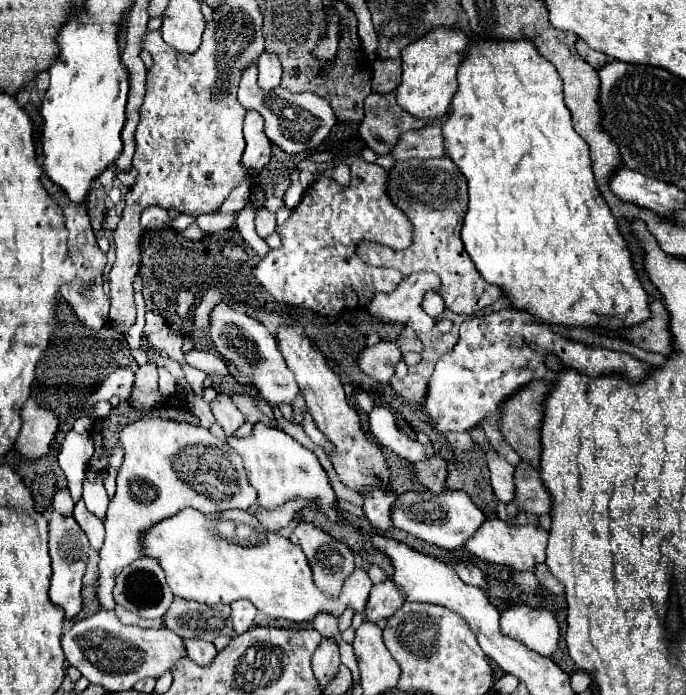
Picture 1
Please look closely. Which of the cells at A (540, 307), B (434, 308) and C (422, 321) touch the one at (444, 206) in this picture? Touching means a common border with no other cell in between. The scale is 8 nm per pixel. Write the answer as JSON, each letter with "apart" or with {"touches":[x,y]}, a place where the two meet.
{"A":{"touches":[472,259]},"B":{"touches":[440,297]},"C":{"touches":[430,272]}}

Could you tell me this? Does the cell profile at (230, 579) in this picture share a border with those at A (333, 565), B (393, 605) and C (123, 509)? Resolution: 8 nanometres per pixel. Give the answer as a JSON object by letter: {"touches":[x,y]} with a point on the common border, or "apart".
{"A":{"touches":[311,572]},"B":{"touches":[367,598]},"C":{"touches":[182,510]}}

